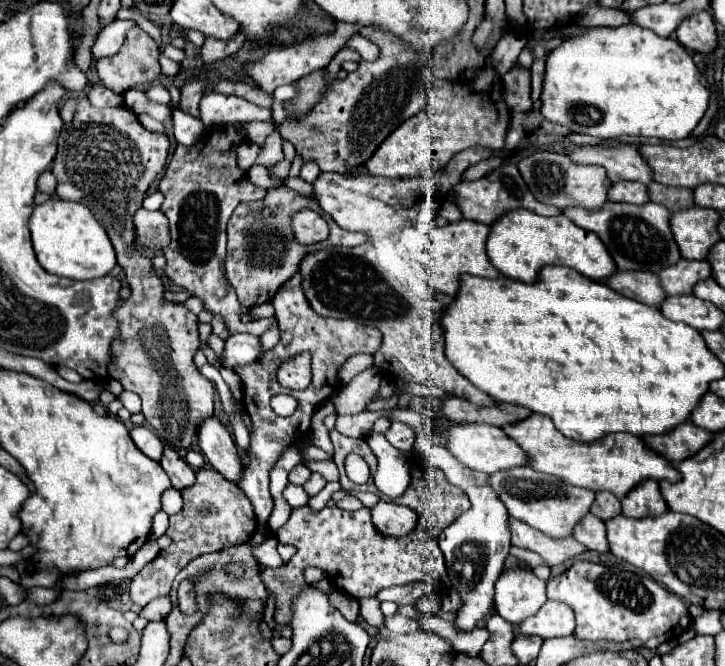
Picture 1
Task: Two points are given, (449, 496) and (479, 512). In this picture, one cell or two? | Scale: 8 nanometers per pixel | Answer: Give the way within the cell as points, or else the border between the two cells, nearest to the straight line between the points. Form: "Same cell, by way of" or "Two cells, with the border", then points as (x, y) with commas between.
Two cells, with the border (422, 459), (426, 463), (441, 469), (446, 479), (452, 485), (464, 491), (471, 503), (470, 509), (462, 513), (439, 536), (439, 546), (444, 555)

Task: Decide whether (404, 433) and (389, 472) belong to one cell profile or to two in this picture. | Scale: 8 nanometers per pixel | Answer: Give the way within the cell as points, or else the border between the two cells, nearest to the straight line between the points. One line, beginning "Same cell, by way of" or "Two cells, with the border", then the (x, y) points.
Two cells, with the border (385, 435), (386, 439), (390, 442), (390, 445), (393, 445), (394, 447), (396, 447), (396, 449), (399, 449), (400, 451), (410, 453)

